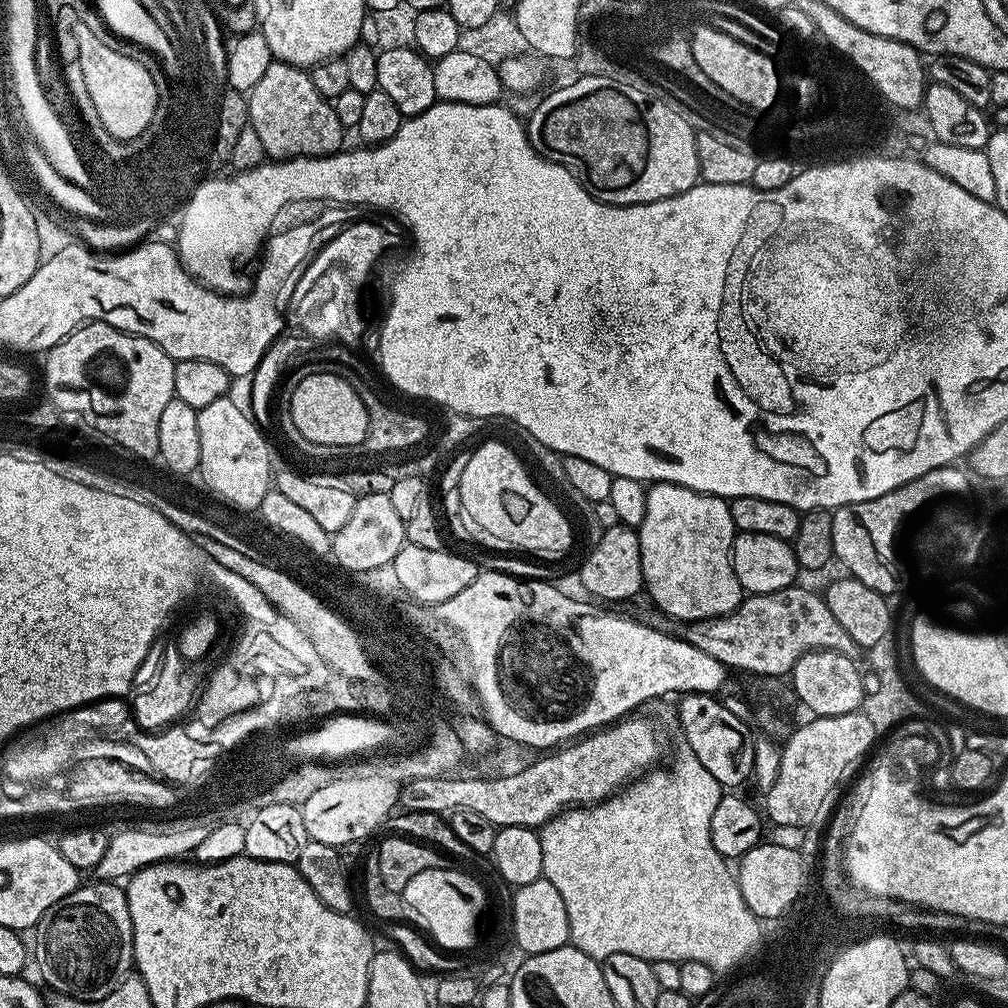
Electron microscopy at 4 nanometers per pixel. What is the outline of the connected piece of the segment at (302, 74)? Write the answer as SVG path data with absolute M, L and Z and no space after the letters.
M273 62L266 66L266 74L247 93L247 123L262 141L265 157L293 160L295 156L332 156L345 147L346 129L334 114L332 101L314 87L311 75L293 64Z

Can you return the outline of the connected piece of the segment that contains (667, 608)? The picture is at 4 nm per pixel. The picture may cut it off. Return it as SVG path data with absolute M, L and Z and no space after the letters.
M652 484L646 494L646 506L644 507L644 517L639 526L640 534L640 557L642 558L642 574L644 575L644 588L652 595L652 600L668 616L673 616L679 622L695 622L698 620L713 620L716 616L728 616L740 605L742 599L742 589L738 578L732 569L732 542L738 533L734 522L730 518L728 509L729 501L723 496L712 496L708 492L695 492L686 486L677 484Z

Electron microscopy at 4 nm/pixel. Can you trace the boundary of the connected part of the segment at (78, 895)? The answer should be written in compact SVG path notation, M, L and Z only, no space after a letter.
M91 882L85 883L83 886L75 888L70 895L62 898L62 902L58 902L54 906L50 906L50 910L46 910L46 914L41 918L39 924L34 929L36 935L36 948L34 944L34 964L40 967L40 976L53 989L53 993L61 996L72 996L75 1000L101 1000L106 998L106 994L110 994L116 989L122 981L130 975L134 968L134 957L132 954L132 923L130 922L130 906L128 905L127 891L119 883L116 882Z

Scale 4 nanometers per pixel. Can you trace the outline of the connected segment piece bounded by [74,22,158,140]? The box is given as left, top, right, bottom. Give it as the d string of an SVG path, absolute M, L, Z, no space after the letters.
M80 22L74 28L74 38L78 42L78 62L82 62L81 76L86 78L90 99L102 126L118 140L133 140L150 126L154 110L158 106L158 88L153 69L142 61L111 48L90 25Z

